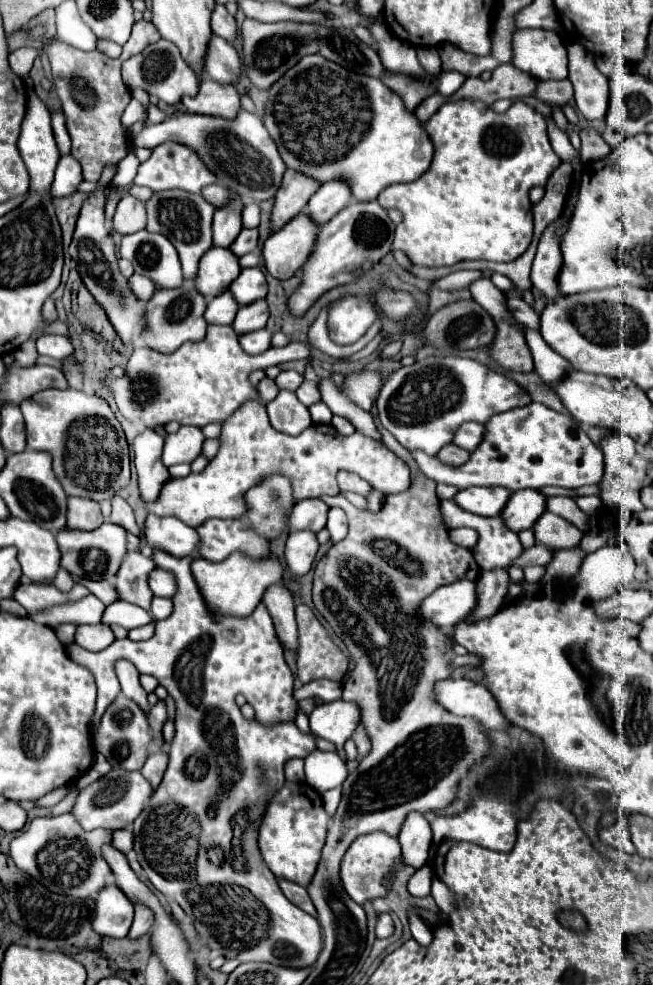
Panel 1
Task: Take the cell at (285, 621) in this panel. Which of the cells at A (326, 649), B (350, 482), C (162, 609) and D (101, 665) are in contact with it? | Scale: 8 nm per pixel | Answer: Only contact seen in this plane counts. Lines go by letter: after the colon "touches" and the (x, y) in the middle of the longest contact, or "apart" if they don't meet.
A: touches (296, 627)
B: apart
C: apart
D: touches (272, 622)

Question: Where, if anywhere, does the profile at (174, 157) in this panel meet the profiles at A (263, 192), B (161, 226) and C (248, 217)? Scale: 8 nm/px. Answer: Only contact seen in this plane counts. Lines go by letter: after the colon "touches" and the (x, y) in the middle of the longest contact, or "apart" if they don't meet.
A: touches (194, 152)
B: touches (177, 188)
C: apart

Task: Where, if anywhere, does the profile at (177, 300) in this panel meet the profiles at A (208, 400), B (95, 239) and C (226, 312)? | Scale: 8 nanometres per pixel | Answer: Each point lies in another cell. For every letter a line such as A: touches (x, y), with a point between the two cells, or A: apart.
A: touches (177, 348)
B: touches (143, 321)
C: touches (203, 313)

